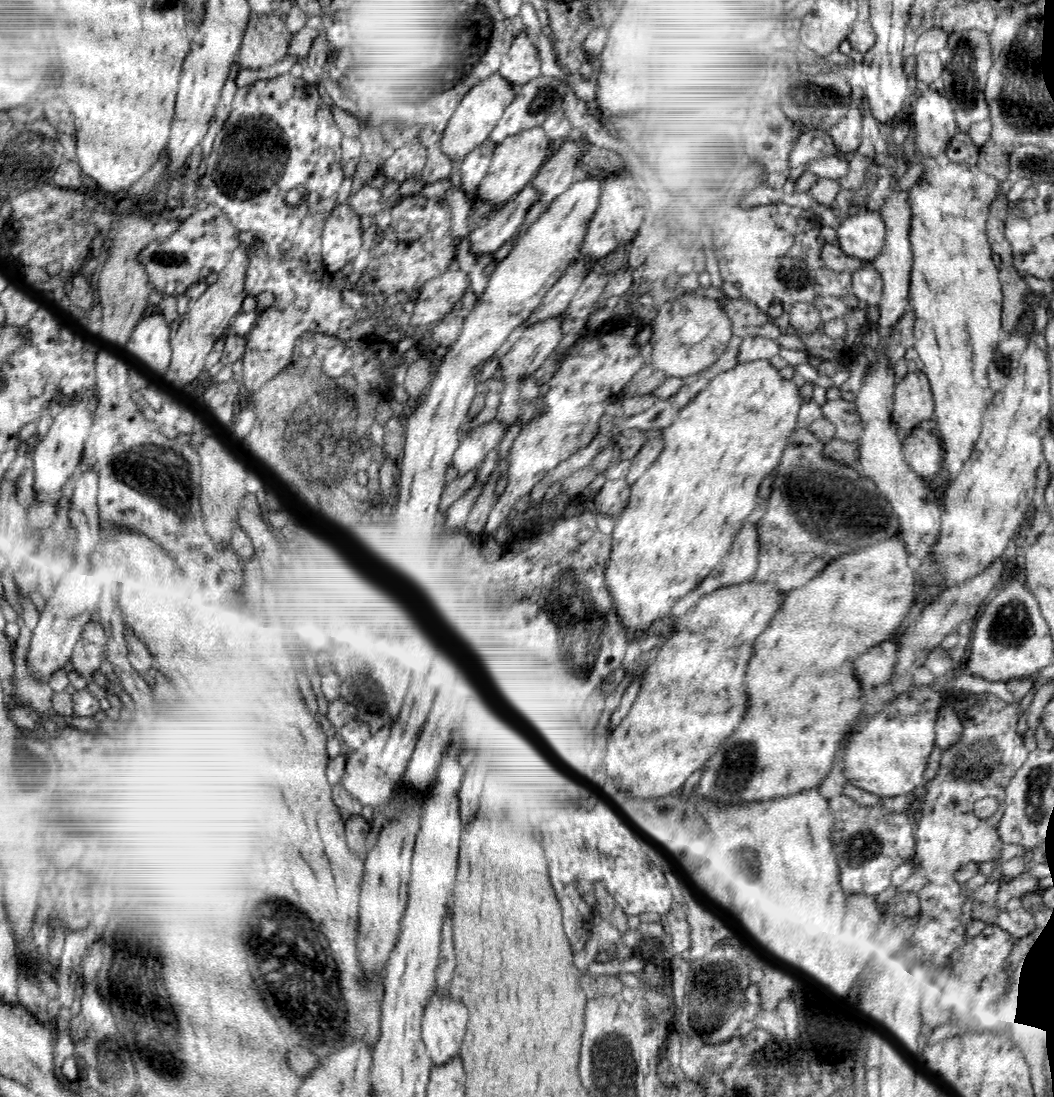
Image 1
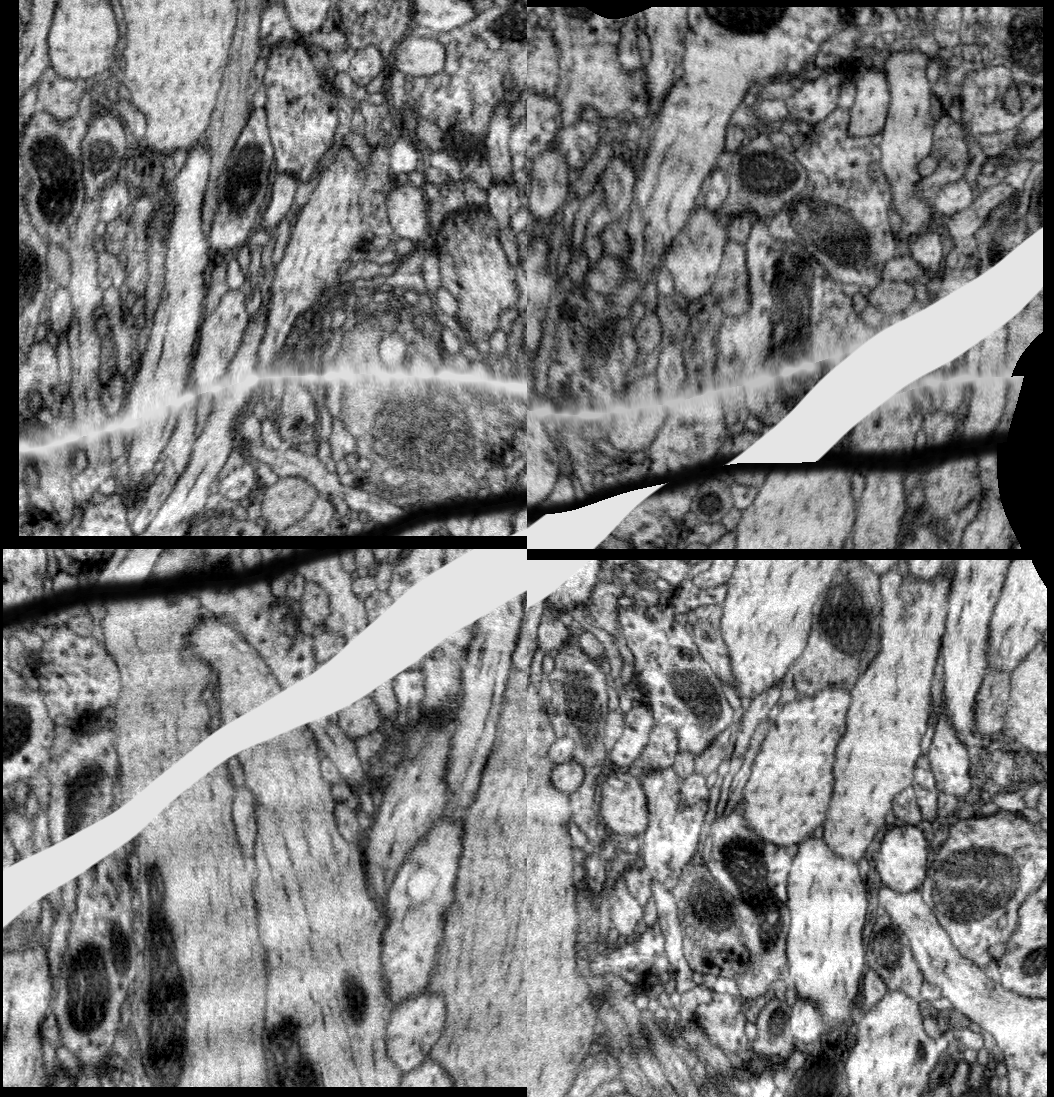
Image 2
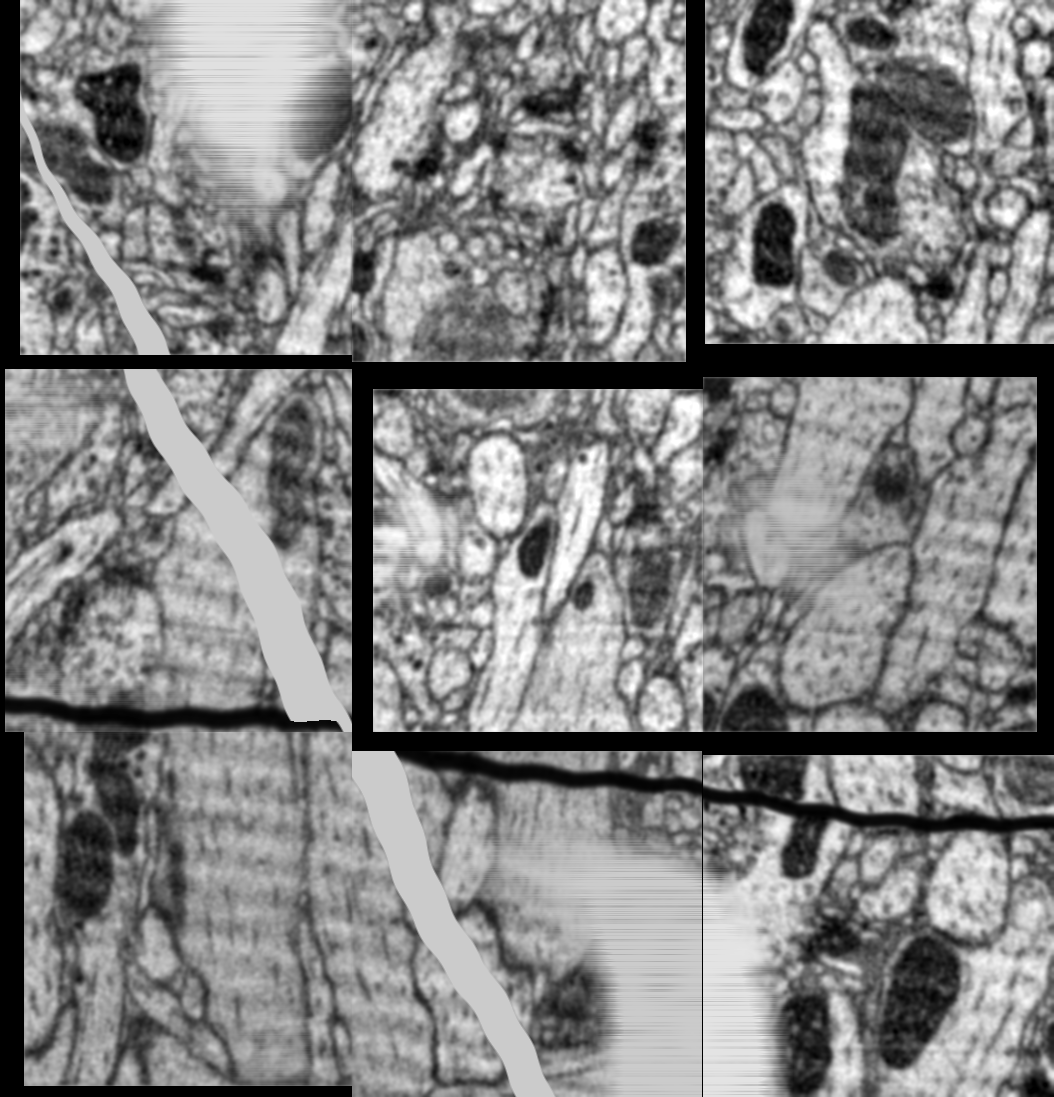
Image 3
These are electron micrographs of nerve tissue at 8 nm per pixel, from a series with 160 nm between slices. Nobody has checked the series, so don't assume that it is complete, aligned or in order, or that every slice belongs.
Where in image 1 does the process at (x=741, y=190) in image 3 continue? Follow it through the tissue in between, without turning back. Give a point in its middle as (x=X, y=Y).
(x=526, y=357)

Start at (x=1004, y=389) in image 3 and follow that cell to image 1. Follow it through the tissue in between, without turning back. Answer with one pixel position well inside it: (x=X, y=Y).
(x=914, y=403)

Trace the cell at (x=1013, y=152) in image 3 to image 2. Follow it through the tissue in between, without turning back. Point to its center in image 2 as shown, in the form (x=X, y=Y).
(x=889, y=296)

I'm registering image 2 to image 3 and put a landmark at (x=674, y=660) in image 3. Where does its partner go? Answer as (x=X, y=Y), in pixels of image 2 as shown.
(x=625, y=754)

